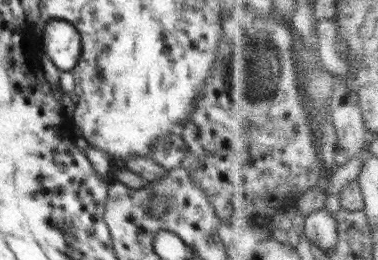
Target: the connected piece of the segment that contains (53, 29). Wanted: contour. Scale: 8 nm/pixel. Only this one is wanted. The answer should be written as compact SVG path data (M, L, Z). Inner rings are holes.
M51 18L40 26L39 46L60 71L71 72L82 52L82 41L76 27L62 18Z

